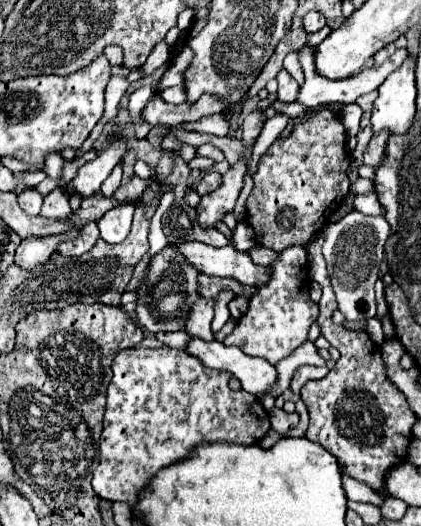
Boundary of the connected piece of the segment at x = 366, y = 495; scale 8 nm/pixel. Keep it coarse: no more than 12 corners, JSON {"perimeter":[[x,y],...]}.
{"perimeter":[[341,467],[341,481],[347,499],[381,505],[365,483],[345,475]]}

